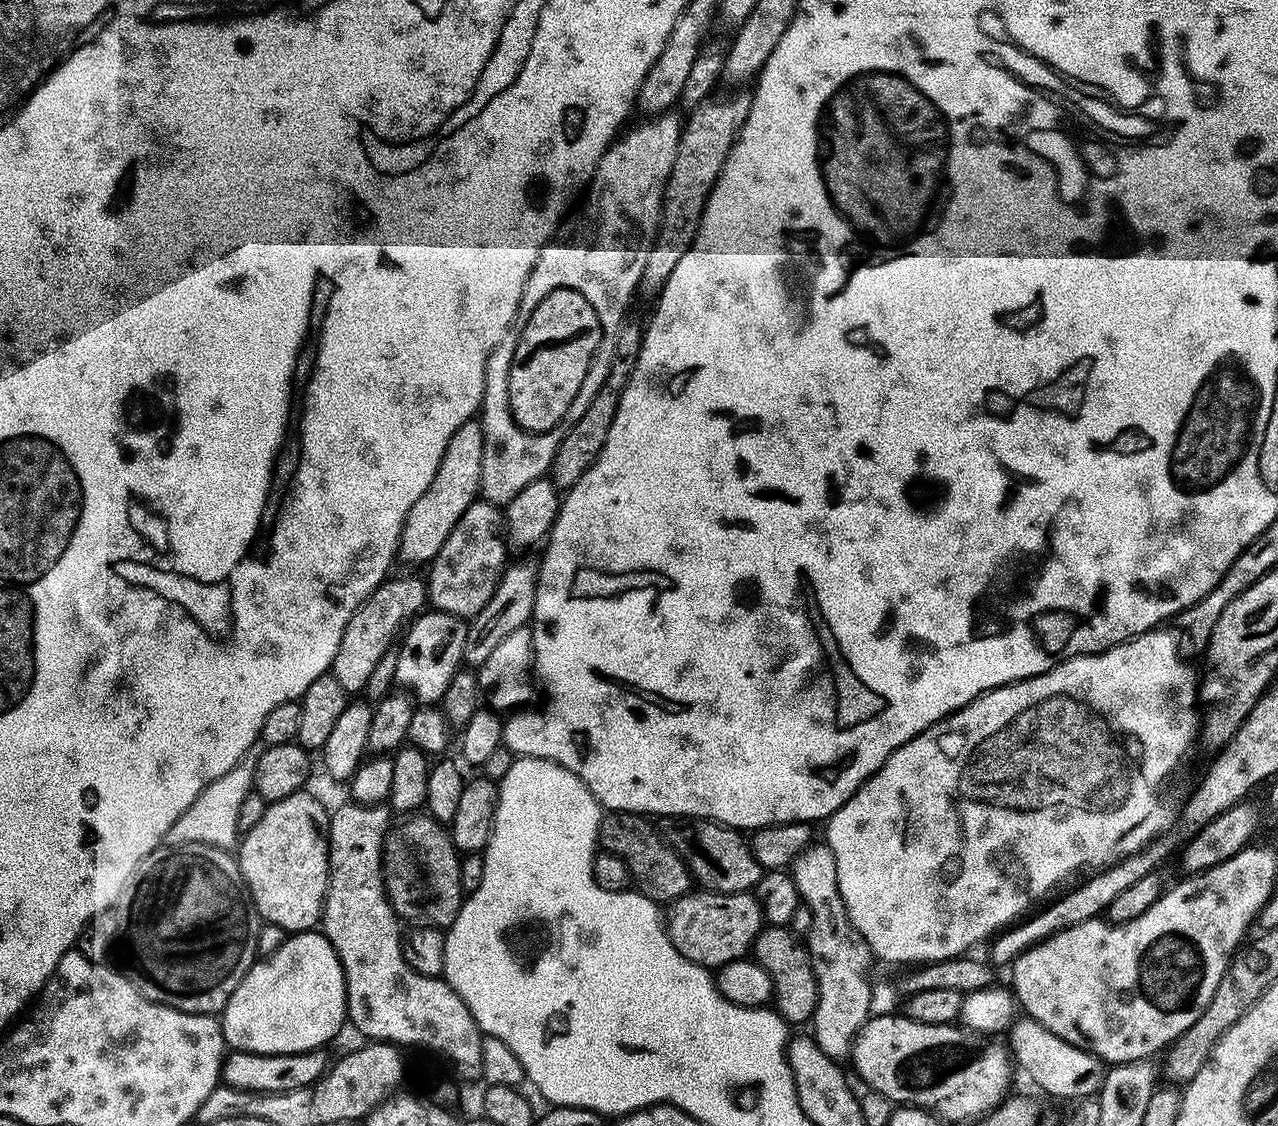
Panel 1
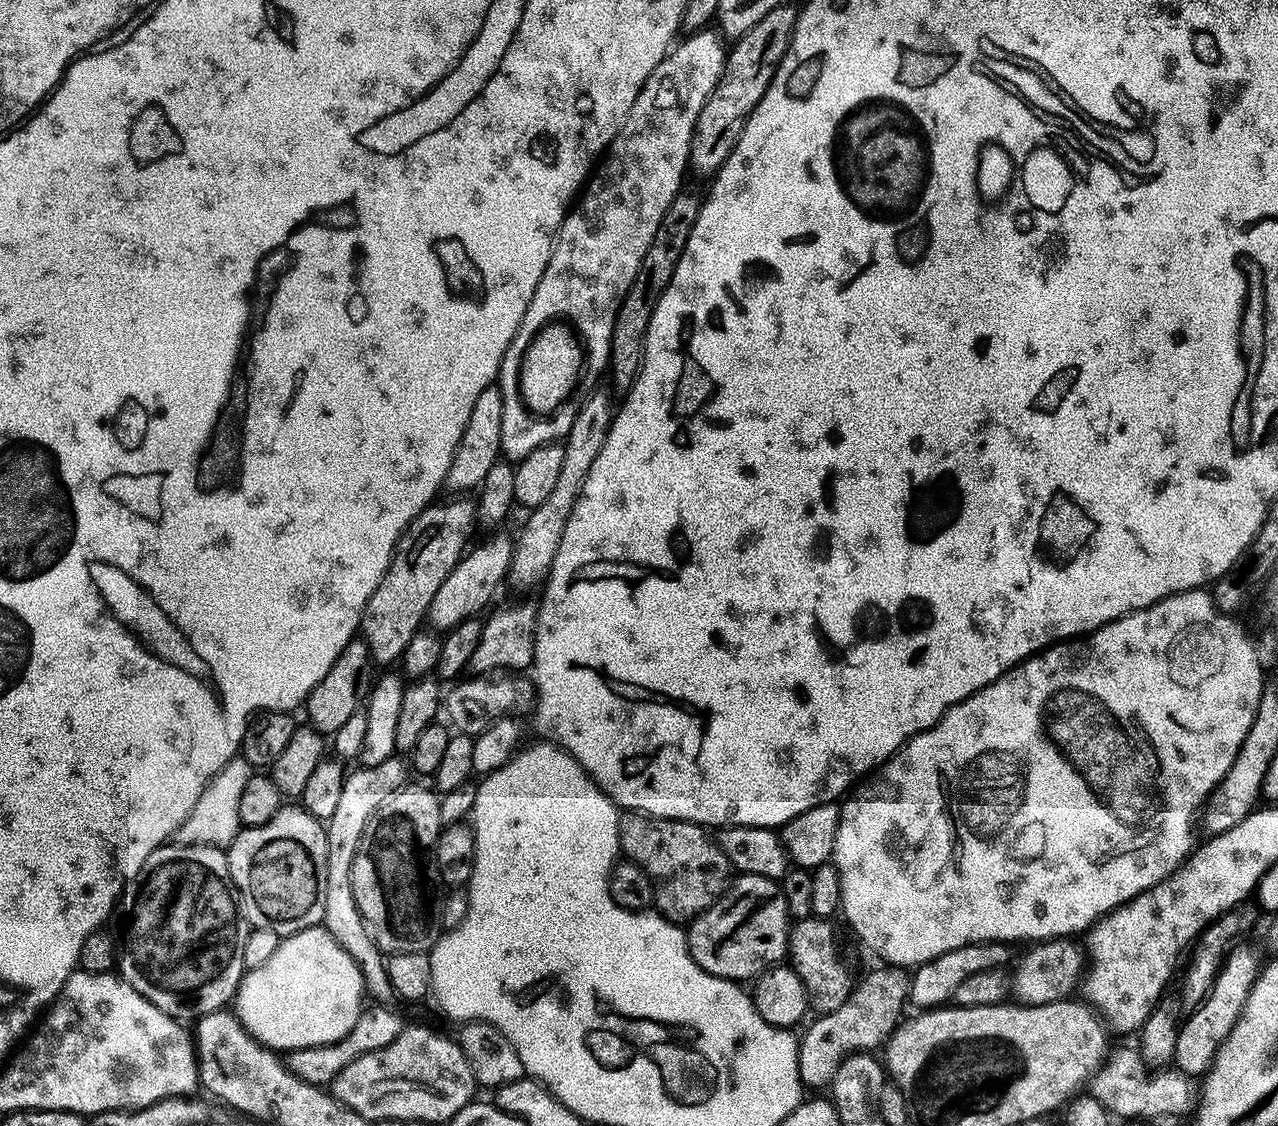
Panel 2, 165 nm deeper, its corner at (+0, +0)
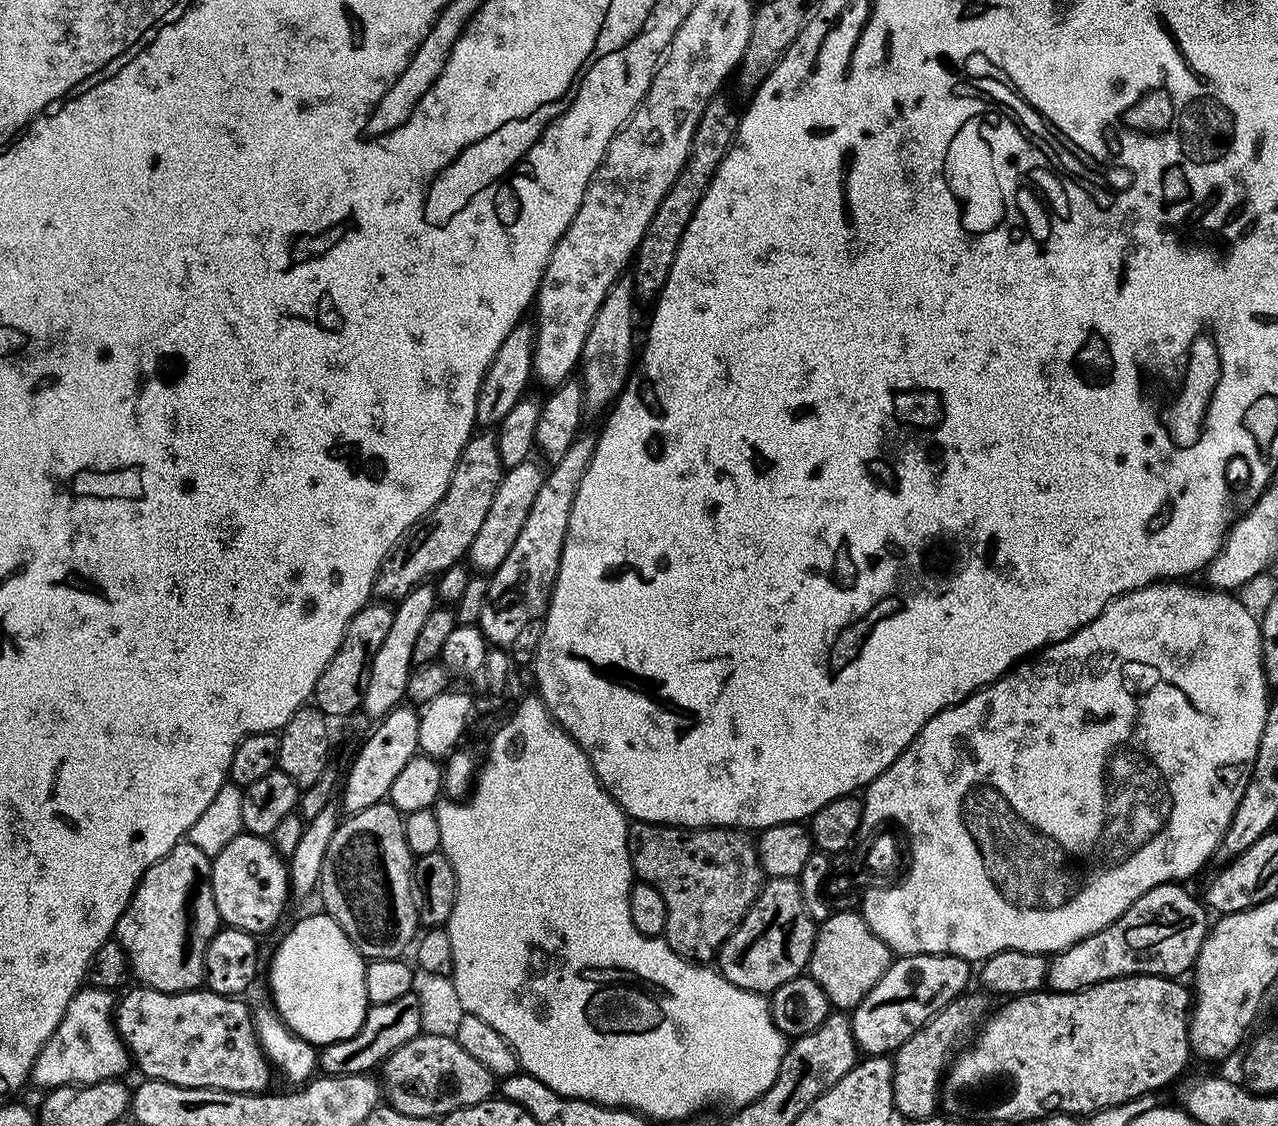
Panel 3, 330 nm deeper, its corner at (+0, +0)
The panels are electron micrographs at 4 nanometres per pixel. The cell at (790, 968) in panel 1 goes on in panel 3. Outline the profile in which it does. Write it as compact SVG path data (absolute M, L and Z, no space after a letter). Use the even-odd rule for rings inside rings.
M833 911L816 929L816 941L807 971L812 980L822 986L833 1009L851 1010L862 1002L862 998L866 998L866 994L870 994L870 990L874 990L893 959L892 949L878 938L878 934L874 934L874 930L870 930L859 911Z

